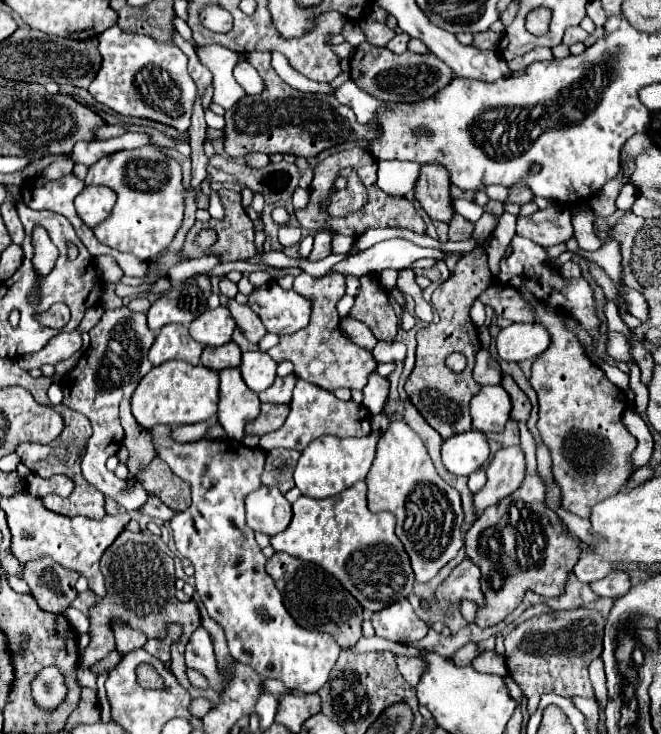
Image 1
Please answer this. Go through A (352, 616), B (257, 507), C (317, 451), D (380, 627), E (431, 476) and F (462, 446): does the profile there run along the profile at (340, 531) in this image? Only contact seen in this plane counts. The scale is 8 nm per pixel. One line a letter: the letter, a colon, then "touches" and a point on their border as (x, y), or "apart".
A: touches (328, 573)
B: touches (288, 524)
C: touches (331, 495)
D: touches (387, 605)
E: touches (394, 527)
F: apart

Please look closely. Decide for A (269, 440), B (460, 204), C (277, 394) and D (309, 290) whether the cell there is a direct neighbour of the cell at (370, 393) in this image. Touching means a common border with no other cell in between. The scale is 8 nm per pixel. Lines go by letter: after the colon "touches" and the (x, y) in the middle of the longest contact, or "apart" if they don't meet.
A: touches (367, 408)
B: apart
C: apart
D: touches (367, 380)

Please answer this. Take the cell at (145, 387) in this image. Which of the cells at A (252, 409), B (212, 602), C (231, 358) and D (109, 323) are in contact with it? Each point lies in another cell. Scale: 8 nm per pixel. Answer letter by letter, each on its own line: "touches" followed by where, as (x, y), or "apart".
A: touches (218, 394)
B: touches (162, 423)
C: touches (208, 367)
D: touches (140, 381)

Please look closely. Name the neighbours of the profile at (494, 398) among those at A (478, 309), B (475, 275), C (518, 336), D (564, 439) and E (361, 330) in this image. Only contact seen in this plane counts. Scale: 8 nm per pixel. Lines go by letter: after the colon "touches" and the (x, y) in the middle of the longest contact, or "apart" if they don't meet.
A: apart
B: touches (469, 406)
C: apart
D: apart
E: apart

